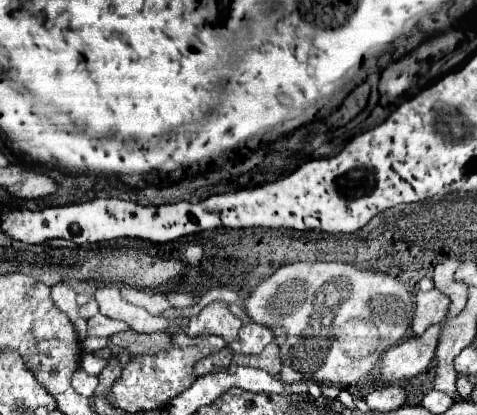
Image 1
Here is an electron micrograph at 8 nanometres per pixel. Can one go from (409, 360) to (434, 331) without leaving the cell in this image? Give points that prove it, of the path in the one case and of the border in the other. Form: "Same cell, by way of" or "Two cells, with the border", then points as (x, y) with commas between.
Same cell, by way of (413, 353)

